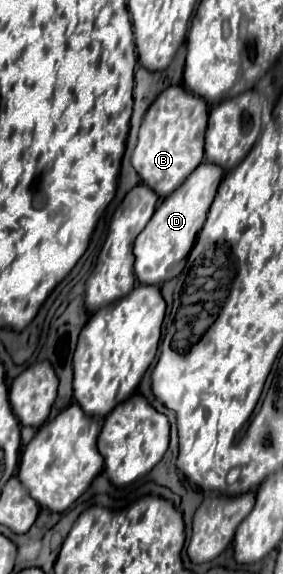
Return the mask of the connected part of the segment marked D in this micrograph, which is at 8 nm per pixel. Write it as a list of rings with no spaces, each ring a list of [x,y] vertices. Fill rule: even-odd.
[[[201,163],[189,179],[167,199],[163,199],[147,223],[147,227],[139,233],[135,241],[135,275],[141,285],[157,285],[161,287],[165,281],[181,275],[185,267],[185,259],[201,231],[209,205],[217,193],[217,187],[223,179],[223,169],[211,163]]]

